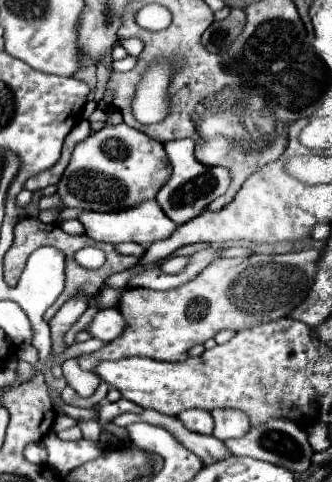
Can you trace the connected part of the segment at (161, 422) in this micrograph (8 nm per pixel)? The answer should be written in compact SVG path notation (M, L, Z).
M151 409L143 411L141 415L119 415L113 419L113 423L119 427L125 427L135 421L143 421L143 423L151 423L151 425L167 429L181 445L185 445L189 451L193 451L197 457L201 457L205 465L213 465L215 461L227 459L227 455L231 455L231 451L225 447L225 443L215 439L213 435L199 435L199 433L187 431L177 417L169 417L169 415L151 411Z

